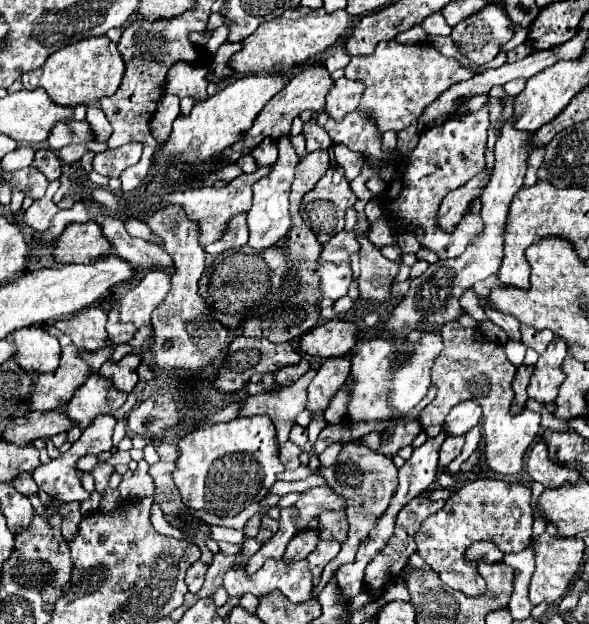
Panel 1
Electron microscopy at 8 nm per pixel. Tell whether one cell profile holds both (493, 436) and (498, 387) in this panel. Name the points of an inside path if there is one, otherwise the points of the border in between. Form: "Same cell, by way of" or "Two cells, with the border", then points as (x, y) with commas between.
Same cell, by way of (496, 435)

